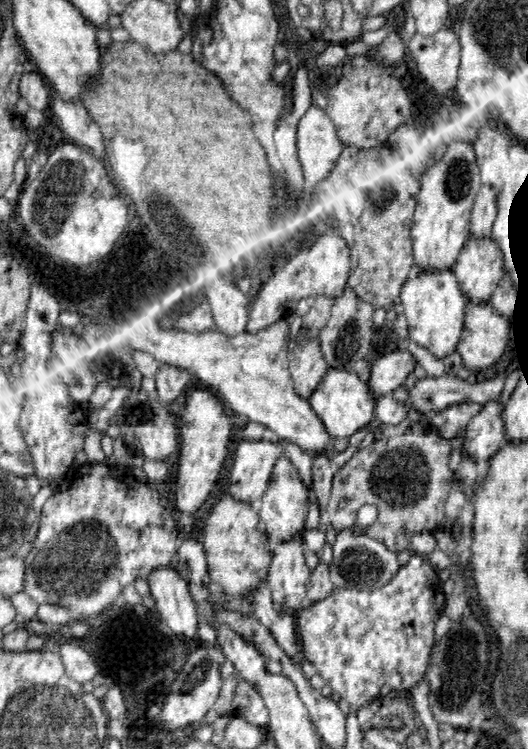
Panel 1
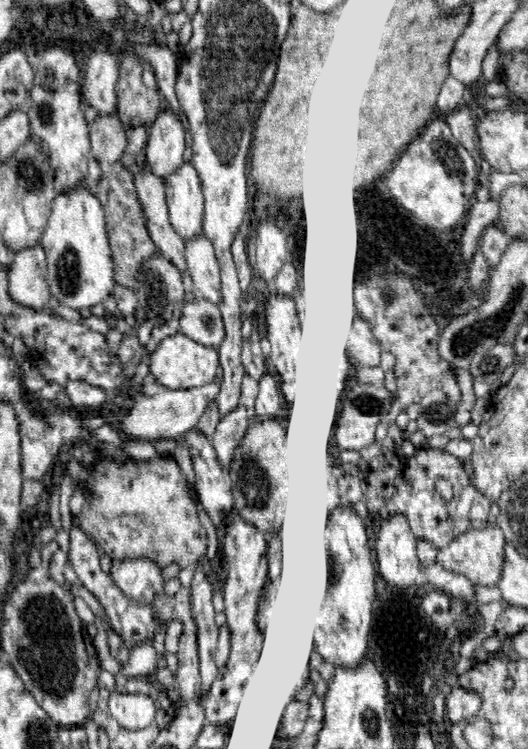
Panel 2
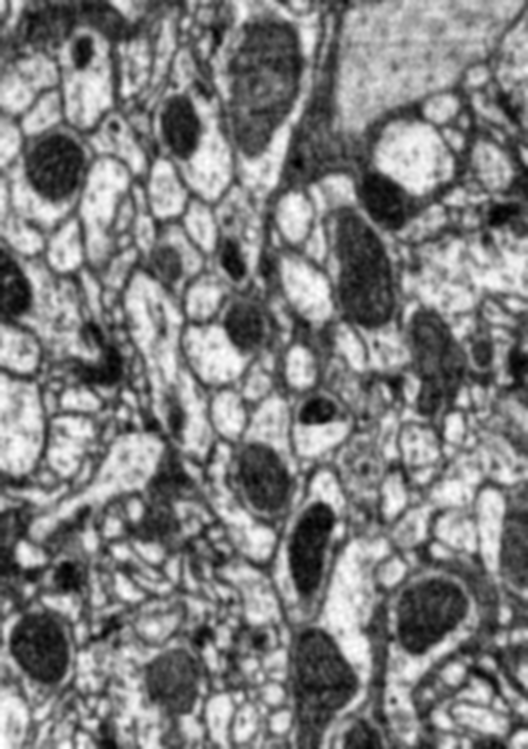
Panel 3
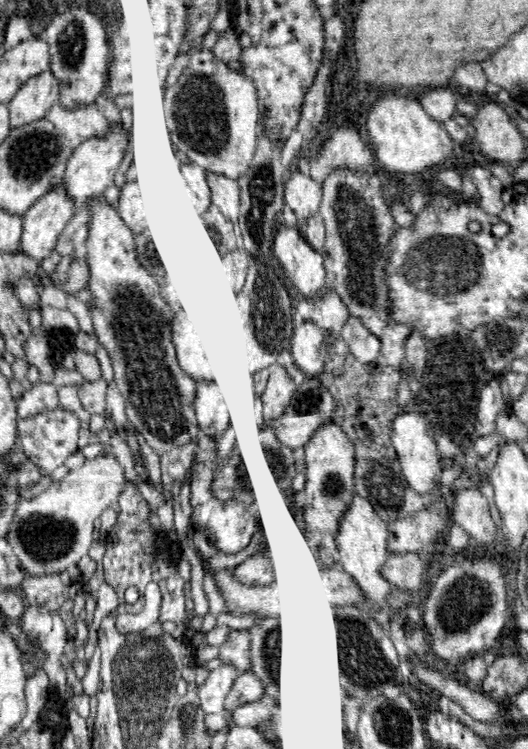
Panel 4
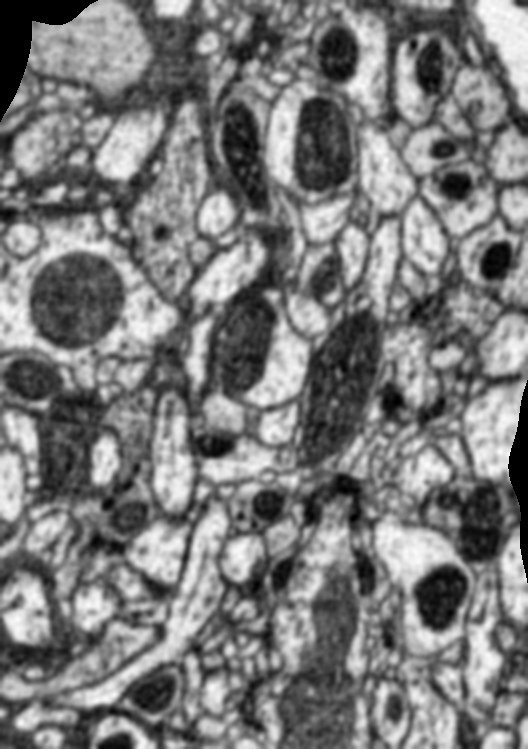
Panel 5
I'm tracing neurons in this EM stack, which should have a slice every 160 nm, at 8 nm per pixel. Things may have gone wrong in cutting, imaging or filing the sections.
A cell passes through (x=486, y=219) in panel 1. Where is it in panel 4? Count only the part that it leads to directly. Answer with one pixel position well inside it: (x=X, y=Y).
(x=30, y=104)

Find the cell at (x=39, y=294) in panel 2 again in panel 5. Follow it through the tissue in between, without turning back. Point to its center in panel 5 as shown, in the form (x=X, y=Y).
(x=426, y=244)

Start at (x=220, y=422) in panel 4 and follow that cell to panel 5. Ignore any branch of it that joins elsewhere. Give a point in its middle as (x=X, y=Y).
(x=277, y=427)

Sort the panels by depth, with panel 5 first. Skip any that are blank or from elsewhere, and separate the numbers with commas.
5, 4, 3, 2, 1

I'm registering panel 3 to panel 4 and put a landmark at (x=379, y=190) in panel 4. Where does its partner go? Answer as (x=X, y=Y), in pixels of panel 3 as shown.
(x=375, y=195)

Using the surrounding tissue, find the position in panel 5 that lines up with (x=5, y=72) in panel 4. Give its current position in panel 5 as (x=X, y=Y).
(x=496, y=115)

